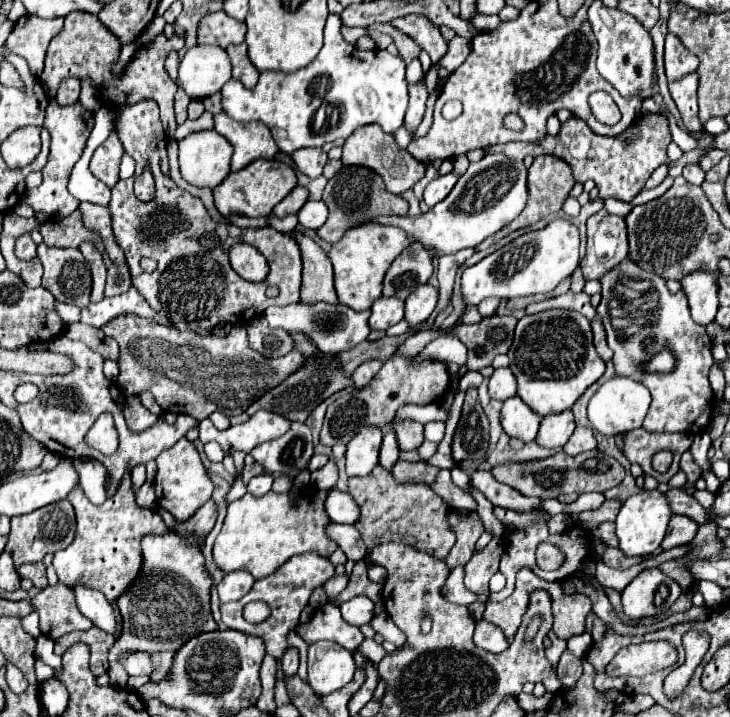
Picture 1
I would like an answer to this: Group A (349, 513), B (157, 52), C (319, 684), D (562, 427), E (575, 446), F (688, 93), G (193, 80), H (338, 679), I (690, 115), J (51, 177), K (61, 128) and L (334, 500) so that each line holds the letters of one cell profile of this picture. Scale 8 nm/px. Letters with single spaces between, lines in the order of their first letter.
A L
B
C H
D
E
F I
G
J K

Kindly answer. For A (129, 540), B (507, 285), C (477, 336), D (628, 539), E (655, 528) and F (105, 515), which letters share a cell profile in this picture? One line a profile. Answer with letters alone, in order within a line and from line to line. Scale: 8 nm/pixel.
A F
B
C
D E

